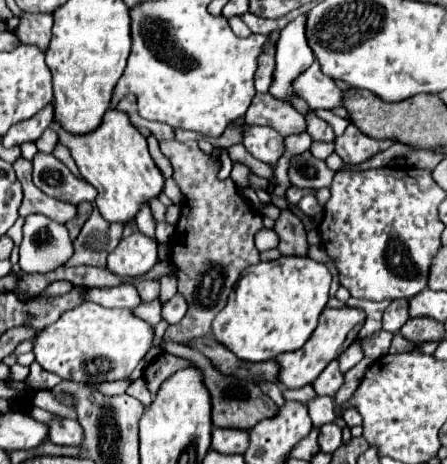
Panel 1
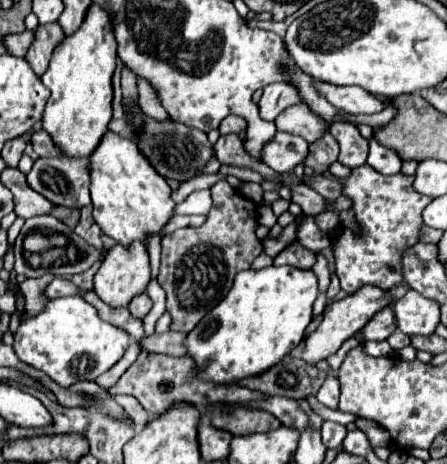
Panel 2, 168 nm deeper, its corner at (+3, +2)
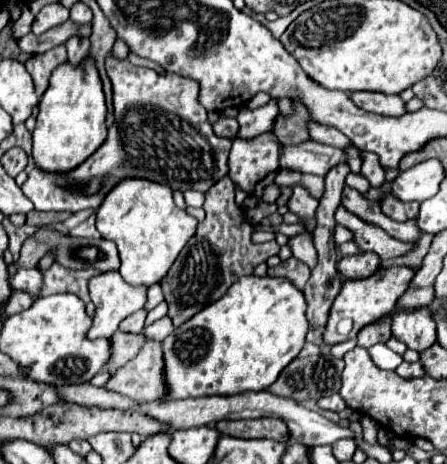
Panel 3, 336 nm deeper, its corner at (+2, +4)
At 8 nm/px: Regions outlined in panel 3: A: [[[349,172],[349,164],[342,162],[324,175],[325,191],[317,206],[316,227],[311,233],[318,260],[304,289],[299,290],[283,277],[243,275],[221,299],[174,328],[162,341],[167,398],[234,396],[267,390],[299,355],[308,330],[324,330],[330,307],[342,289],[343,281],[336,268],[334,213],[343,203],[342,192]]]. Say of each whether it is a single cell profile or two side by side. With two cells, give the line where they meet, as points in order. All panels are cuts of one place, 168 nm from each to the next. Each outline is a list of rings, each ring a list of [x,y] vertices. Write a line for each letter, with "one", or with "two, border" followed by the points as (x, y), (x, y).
A: two, border (302, 290), (301, 292), (304, 295), (307, 306), (305, 310), (306, 319), (311, 327)

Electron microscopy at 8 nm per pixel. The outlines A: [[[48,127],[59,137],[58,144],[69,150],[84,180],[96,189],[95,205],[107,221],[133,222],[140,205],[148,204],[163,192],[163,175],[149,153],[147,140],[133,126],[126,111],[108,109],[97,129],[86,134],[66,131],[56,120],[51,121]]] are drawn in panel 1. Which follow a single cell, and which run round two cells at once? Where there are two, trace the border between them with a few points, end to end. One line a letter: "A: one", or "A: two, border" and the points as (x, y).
A: one

